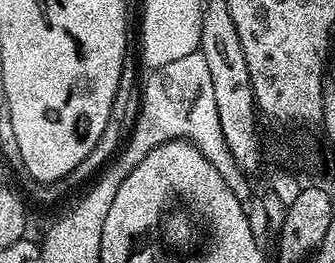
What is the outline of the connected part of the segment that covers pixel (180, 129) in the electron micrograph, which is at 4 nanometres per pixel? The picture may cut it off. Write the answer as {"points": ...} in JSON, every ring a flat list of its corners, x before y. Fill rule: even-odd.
{"points":[[201,50,155,68,148,76,141,87,140,111,131,132,138,136,142,128,170,128,170,140,189,140,196,145,209,162,220,170,220,176,238,200,247,201,250,192,250,186,246,182,248,178,235,162,224,139,224,130,221,129,220,114,213,95,212,74,209,73,208,62]]}

